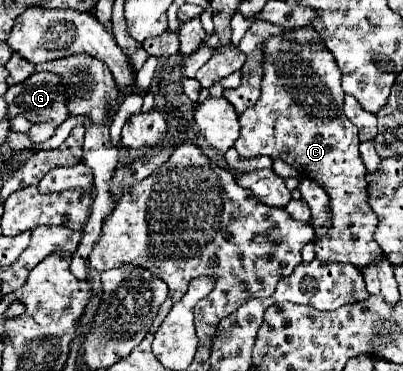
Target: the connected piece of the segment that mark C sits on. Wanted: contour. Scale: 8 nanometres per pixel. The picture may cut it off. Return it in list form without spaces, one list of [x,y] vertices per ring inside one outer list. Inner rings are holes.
[[[268,37],[264,41],[264,79],[262,89],[264,95],[256,101],[252,111],[244,111],[240,117],[240,137],[236,141],[236,149],[240,157],[258,157],[268,155],[272,159],[284,159],[292,165],[302,177],[310,177],[322,189],[326,189],[330,197],[330,229],[326,235],[314,239],[314,251],[318,261],[326,263],[352,263],[358,269],[370,265],[374,259],[382,255],[382,249],[374,241],[374,231],[378,225],[376,213],[368,205],[366,193],[366,167],[358,153],[358,129],[350,125],[350,119],[342,113],[344,91],[340,85],[340,69],[336,67],[332,55],[320,43],[314,45],[298,45],[288,37]]]

